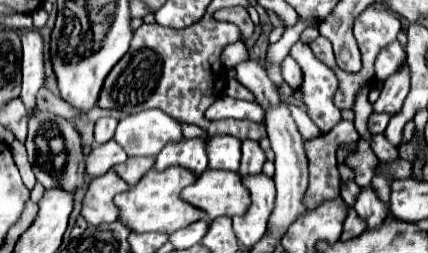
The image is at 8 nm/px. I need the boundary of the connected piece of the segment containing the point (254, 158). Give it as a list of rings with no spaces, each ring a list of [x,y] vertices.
[[[245,140],[243,146],[241,146],[241,168],[239,168],[239,174],[241,176],[257,176],[261,174],[261,168],[265,164],[265,152],[263,148],[259,146],[259,142],[249,142]]]

